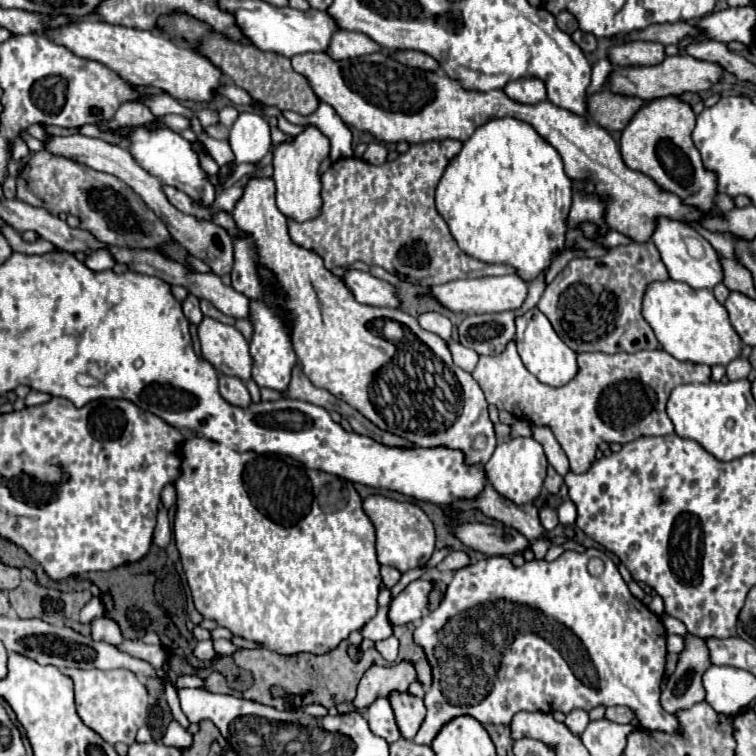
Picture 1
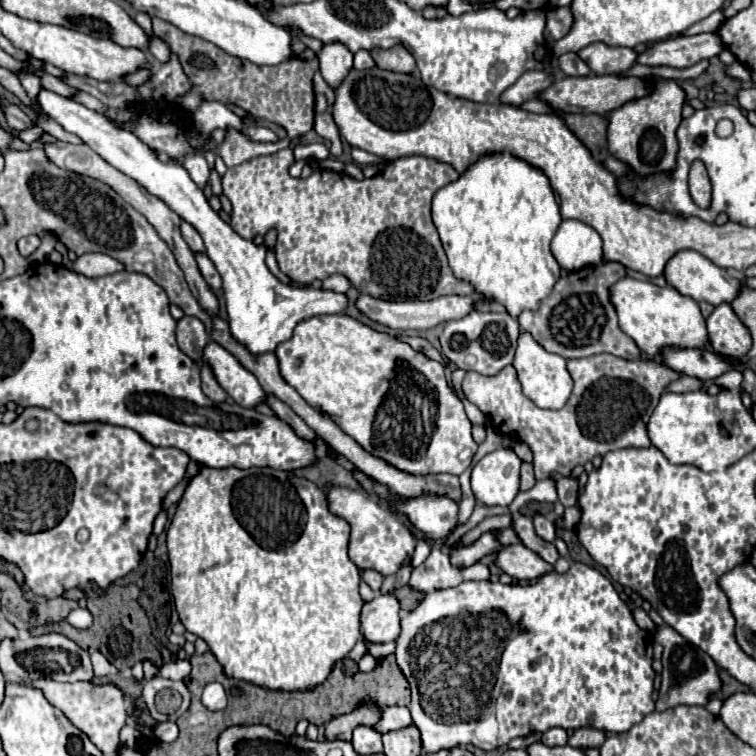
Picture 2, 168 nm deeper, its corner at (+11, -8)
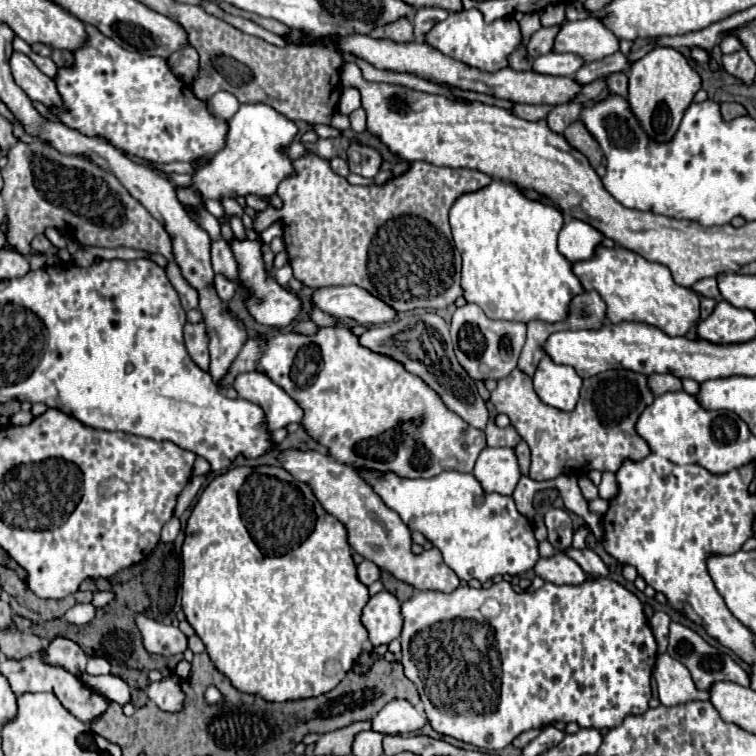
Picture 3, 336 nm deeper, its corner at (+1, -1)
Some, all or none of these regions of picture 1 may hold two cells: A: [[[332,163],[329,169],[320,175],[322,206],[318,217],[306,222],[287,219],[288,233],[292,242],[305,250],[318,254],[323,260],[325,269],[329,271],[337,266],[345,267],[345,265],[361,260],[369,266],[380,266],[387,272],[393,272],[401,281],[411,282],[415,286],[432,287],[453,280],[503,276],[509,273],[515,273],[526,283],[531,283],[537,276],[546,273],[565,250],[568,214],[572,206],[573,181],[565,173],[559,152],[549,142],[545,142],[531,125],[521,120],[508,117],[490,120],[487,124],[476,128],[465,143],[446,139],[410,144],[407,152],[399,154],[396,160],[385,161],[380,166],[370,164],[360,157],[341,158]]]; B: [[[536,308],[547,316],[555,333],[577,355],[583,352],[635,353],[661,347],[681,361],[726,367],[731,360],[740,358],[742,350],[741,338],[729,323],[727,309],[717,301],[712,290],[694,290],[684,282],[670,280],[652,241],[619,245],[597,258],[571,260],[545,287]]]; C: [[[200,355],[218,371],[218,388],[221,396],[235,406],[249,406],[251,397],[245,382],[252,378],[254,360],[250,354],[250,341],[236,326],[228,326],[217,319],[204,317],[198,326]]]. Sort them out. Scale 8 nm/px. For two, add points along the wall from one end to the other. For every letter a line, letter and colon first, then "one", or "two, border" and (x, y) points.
A: two, border (463, 143), (436, 185), (436, 211), (465, 253), (487, 263), (508, 265), (514, 272)
B: two, border (669, 280), (652, 281), (642, 293), (641, 314), (660, 346)
C: two, border (219, 374), (224, 373), (238, 377), (244, 383)

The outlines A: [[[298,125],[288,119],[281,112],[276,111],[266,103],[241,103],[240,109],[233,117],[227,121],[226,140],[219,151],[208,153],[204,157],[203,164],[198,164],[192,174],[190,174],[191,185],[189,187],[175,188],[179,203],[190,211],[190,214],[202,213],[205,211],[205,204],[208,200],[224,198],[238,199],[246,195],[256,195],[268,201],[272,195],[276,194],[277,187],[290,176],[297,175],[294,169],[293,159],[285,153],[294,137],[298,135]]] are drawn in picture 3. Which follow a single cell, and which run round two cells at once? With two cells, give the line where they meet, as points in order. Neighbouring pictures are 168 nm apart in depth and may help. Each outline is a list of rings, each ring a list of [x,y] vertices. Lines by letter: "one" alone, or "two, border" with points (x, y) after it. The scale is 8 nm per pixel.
A: one

